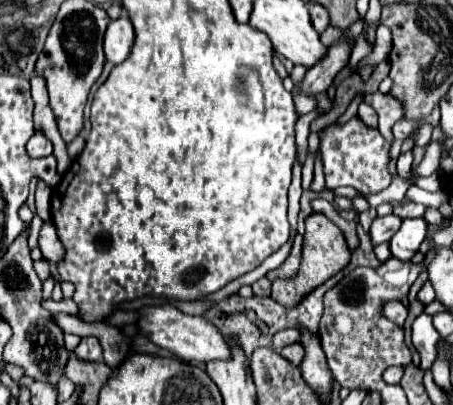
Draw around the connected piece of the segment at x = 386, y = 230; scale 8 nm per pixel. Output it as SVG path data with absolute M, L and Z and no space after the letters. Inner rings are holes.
M393 214L383 216L383 218L375 218L371 224L371 230L369 230L373 246L389 242L393 238L393 234L399 230L399 226L401 226L401 218L393 216Z

